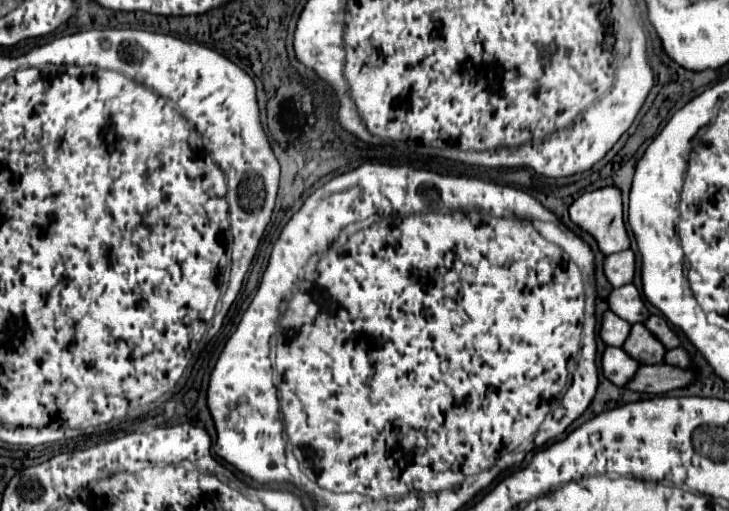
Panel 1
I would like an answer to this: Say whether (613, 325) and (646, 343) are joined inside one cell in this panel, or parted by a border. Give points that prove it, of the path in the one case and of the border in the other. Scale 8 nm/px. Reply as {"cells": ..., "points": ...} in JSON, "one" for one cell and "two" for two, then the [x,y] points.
{"cells":"two","points":[[623,348],[626,339],[629,337],[632,325]]}

